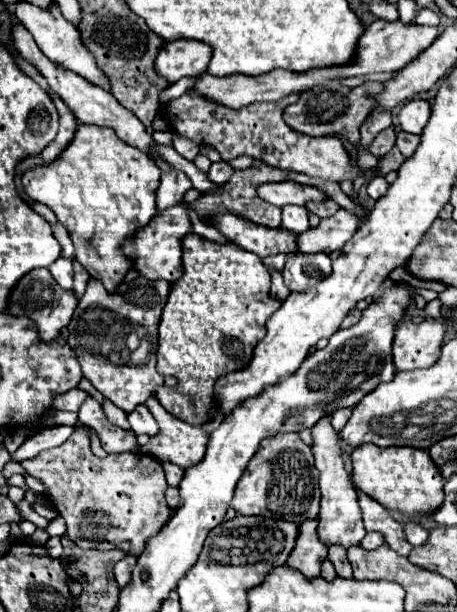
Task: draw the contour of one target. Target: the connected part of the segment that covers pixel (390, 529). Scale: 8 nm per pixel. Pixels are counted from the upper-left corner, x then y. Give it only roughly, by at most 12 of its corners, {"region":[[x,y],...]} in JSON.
{"region":[[358,491],[366,531],[378,531],[400,555],[412,545],[402,523],[380,503]]}

